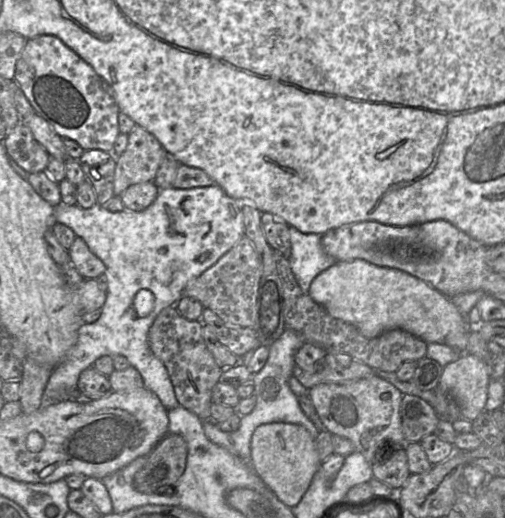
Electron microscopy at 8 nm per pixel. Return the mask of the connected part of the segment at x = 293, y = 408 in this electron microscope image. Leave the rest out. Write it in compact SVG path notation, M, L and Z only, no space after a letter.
M286 329L283 334L269 347L270 353L264 367L254 375L254 395L256 406L252 412L241 417L238 430L225 432L212 420L203 421L203 429L206 436L216 445L229 450L238 456L244 463L251 466L251 439L256 428L262 424L284 422L298 424L305 427L315 439L321 430L305 415L300 408L298 397L289 386L289 379L293 376L296 366L295 355L304 344L300 336L293 330Z

